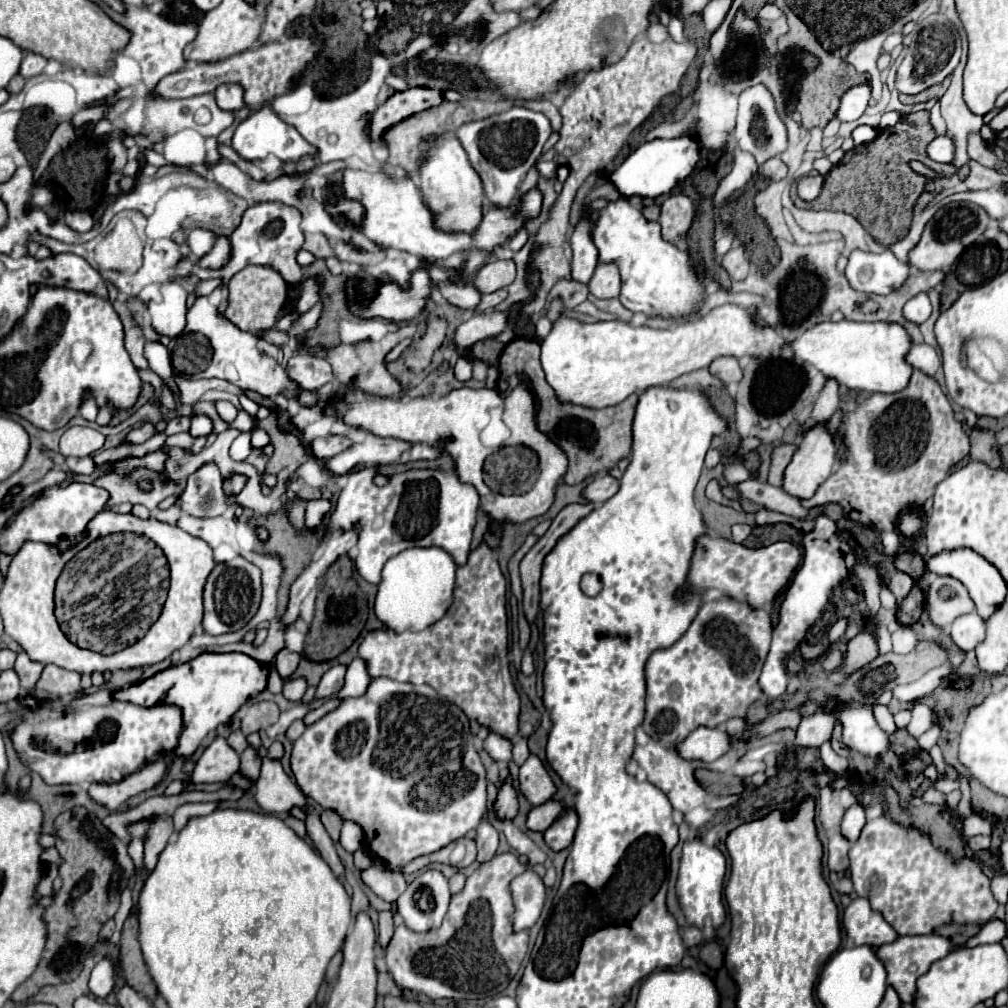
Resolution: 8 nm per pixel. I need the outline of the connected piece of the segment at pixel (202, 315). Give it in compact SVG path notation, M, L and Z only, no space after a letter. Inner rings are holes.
M197 296L193 306L187 310L187 326L185 330L171 338L169 342L169 354L171 354L171 366L175 374L187 378L223 378L241 390L253 390L261 396L273 398L279 394L297 398L301 406L317 406L319 396L311 390L301 390L297 382L289 380L285 364L279 364L275 358L267 356L257 348L257 340L251 332L239 330L231 320L219 314L217 306L209 304L205 296ZM209 346L211 346L211 362L209 362Z

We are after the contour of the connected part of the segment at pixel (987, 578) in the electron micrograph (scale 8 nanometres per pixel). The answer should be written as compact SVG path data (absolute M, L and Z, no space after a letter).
M959 548L959 550L943 550L939 554L933 554L927 558L927 570L933 572L933 574L939 574L939 576L951 576L951 578L957 578L967 590L969 590L969 596L971 600L975 602L975 608L979 612L979 616L983 620L987 620L997 608L999 604L1003 602L1005 594L1007 594L1007 584L1005 580L1001 578L999 570L993 568L985 558L981 558L979 554L975 554L973 550L969 548Z

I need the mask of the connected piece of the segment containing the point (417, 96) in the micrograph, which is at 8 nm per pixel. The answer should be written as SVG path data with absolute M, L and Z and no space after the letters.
M409 88L403 92L395 92L385 104L381 104L369 118L367 130L373 142L381 142L383 134L395 126L397 122L439 106L443 102L443 94L431 88Z

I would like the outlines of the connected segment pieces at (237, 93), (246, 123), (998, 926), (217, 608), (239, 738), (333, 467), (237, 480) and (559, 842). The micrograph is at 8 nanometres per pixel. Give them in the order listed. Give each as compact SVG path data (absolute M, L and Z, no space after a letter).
M221 84L215 90L215 98L219 108L223 110L231 110L231 112L239 112L245 102L243 102L243 88L239 84Z
M263 104L259 110L253 110L249 114L249 118L245 118L235 134L233 134L233 150L243 158L243 160L263 160L269 154L277 156L283 164L287 162L297 162L303 156L311 156L317 152L315 146L311 146L309 142L303 140L303 136L289 124L285 124L273 110L269 104Z
M991 920L987 922L975 936L971 936L963 946L965 948L973 948L979 944L989 944L989 942L1001 942L1007 936L1005 924L1001 920Z
M237 556L225 564L217 564L211 570L203 588L205 632L211 636L219 636L243 628L255 616L259 602L261 602L261 570L257 566L247 562L243 556Z
M233 730L233 732L229 734L227 742L229 742L229 746L231 746L237 754L241 754L241 752L247 748L247 740L245 740L245 734L243 734L241 730Z
M365 434L363 442L351 444L345 452L329 458L325 466L331 474L343 476L359 464L393 464L409 446L409 442L397 438L379 438L375 434Z
M235 474L231 480L223 482L223 490L225 490L225 494L237 494L237 492L241 492L243 484L245 484L245 476Z
M569 808L563 810L563 814L543 832L543 840L551 850L559 852L573 842L575 830L577 830L577 814L573 808Z

